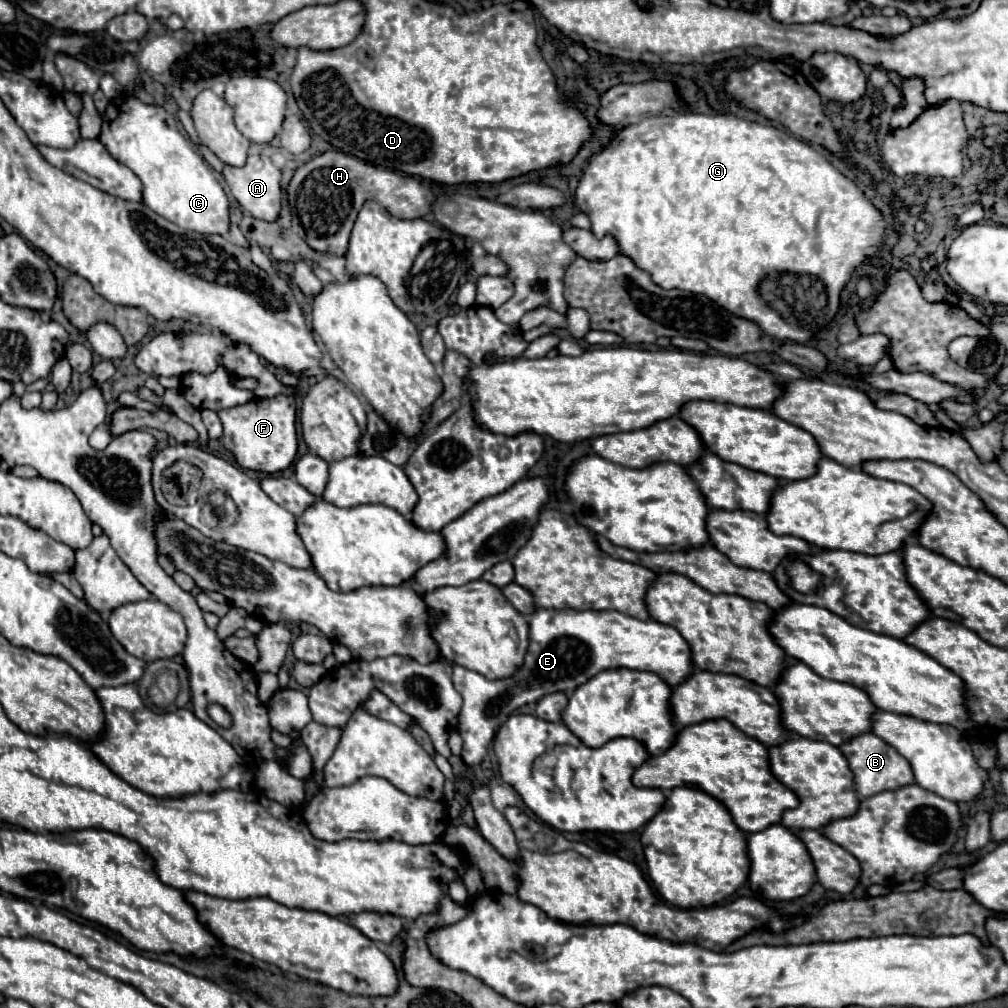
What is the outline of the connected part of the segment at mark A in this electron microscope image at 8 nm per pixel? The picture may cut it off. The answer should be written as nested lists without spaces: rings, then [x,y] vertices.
[[[249,156],[247,164],[243,168],[225,166],[223,178],[225,178],[227,186],[231,188],[233,198],[241,204],[241,208],[245,212],[249,212],[251,216],[255,216],[259,220],[265,220],[265,222],[275,222],[279,218],[281,200],[283,200],[281,170],[267,156]]]

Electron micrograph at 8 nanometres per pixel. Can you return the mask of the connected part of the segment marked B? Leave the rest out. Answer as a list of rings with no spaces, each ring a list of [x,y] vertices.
[[[865,732],[865,734],[851,738],[849,742],[843,742],[839,746],[839,750],[847,758],[849,768],[855,776],[855,790],[857,790],[859,798],[869,798],[877,792],[895,790],[895,788],[901,788],[901,786],[915,782],[909,762],[893,746],[889,746],[887,742],[877,738],[873,732]]]

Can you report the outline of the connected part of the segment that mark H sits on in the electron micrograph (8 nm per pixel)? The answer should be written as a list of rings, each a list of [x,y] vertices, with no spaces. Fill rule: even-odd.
[[[337,150],[323,152],[299,166],[289,184],[289,204],[305,230],[307,244],[319,252],[335,256],[347,254],[349,234],[365,200],[379,202],[395,218],[425,218],[431,212],[433,194],[413,176],[371,166]],[[311,228],[317,232],[319,240],[311,240]]]

